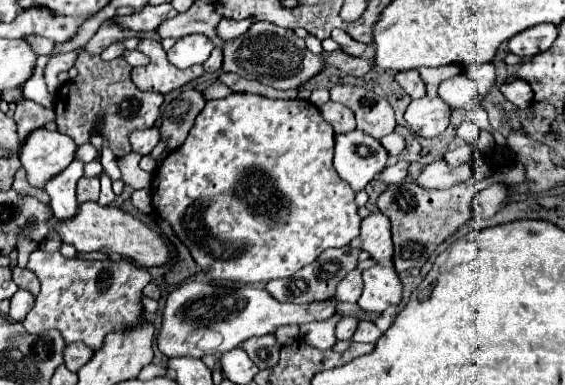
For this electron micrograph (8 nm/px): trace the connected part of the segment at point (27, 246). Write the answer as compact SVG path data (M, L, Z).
M19 239L19 247L17 247L17 251L19 251L19 267L27 267L27 259L29 259L29 253L33 251L33 245L37 245L37 243L33 243L29 239Z

